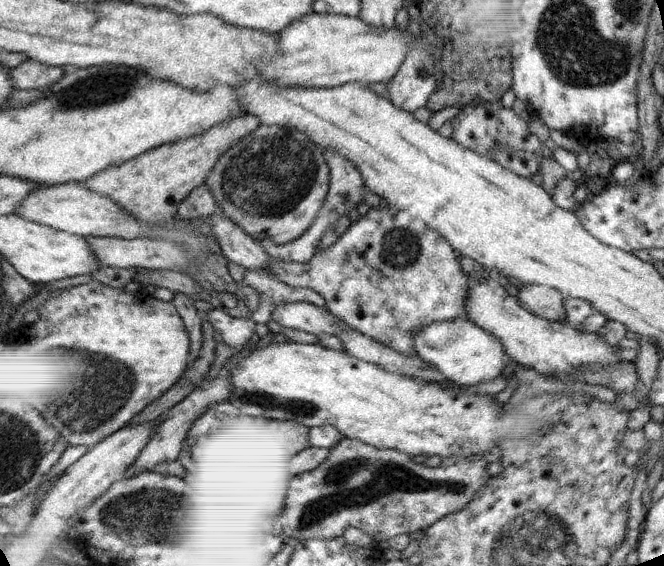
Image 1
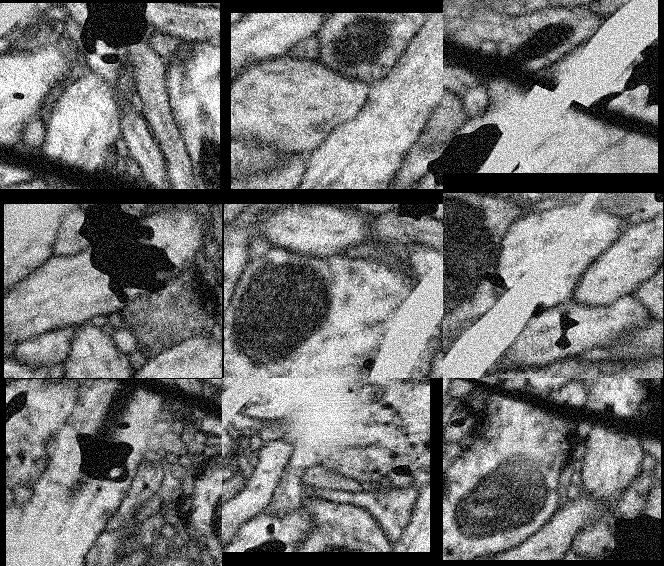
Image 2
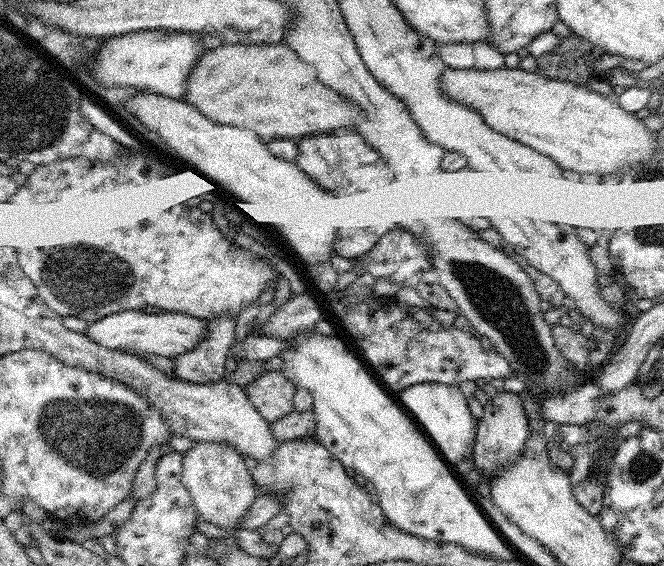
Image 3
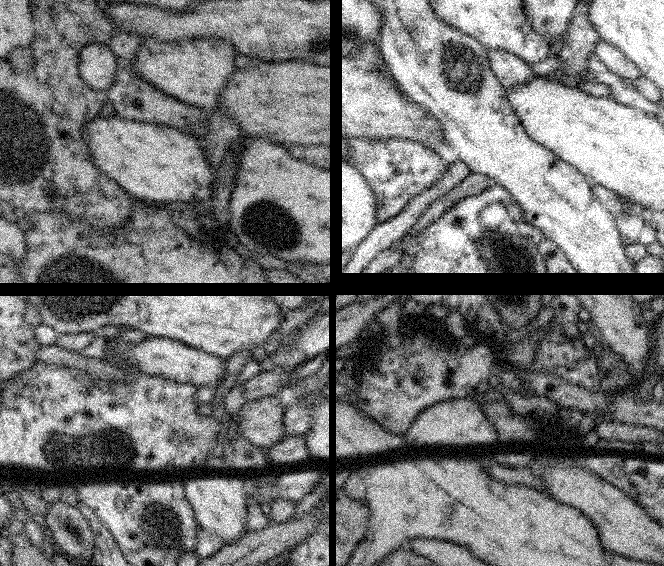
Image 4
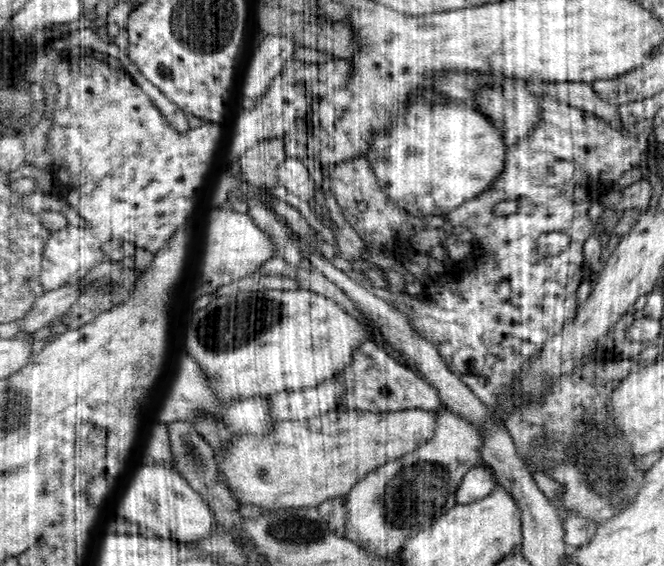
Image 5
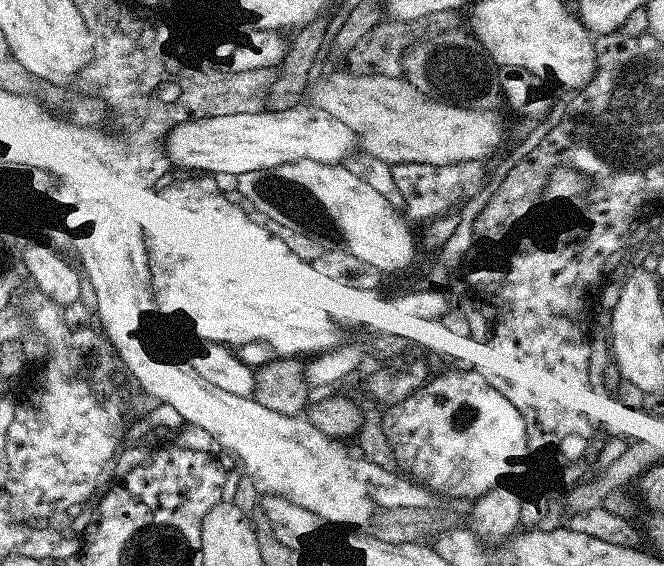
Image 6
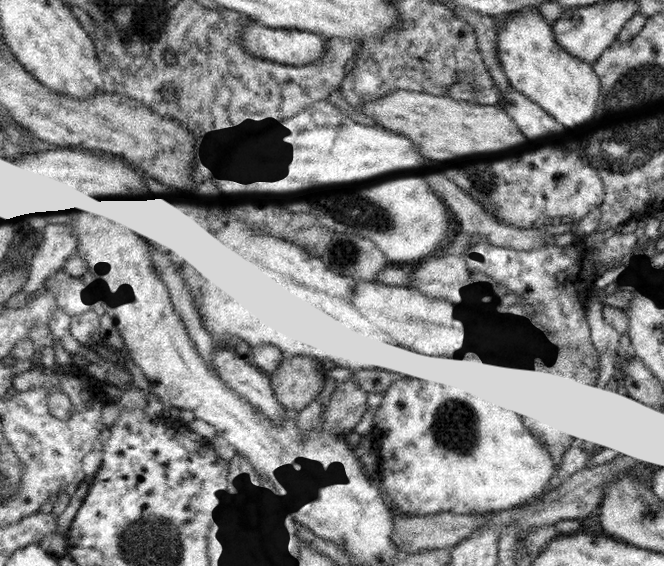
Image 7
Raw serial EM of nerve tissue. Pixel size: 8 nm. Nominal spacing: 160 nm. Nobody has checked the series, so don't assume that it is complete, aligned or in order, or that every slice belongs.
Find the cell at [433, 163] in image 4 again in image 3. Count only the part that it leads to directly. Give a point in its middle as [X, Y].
[341, 162]

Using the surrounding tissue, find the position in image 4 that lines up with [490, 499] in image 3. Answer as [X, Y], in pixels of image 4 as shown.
[505, 467]

